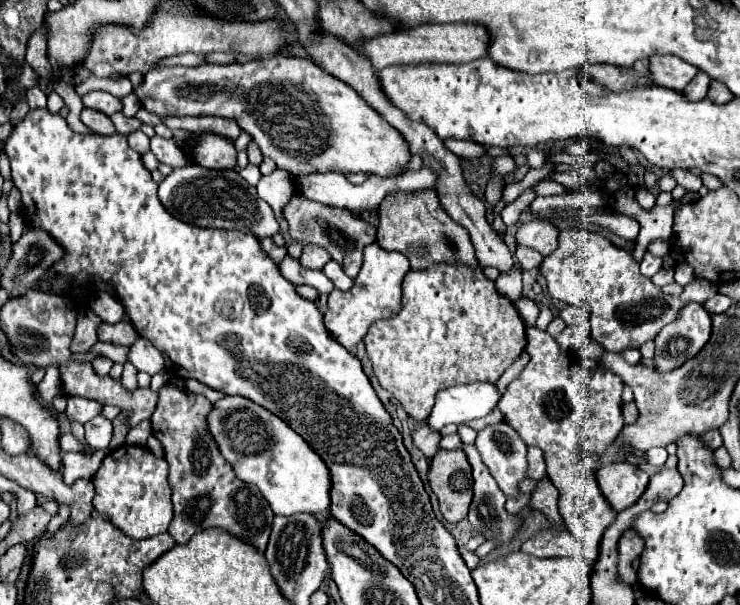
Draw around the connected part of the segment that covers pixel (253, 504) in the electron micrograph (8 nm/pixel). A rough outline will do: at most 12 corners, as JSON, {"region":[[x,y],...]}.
{"region":[[168,383],[150,421],[188,543],[220,527],[264,553],[274,513],[206,431],[212,403]]}

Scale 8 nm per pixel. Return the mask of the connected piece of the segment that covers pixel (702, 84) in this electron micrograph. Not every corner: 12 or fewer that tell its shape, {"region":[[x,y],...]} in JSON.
{"region":[[698,69],[686,85],[684,95],[698,101],[708,93],[710,75]]}

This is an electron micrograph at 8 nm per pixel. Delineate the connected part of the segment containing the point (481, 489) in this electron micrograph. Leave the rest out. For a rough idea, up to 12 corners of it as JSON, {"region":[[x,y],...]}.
{"region":[[462,445],[474,477],[468,521],[486,539],[508,543],[520,521],[504,511],[476,445]]}

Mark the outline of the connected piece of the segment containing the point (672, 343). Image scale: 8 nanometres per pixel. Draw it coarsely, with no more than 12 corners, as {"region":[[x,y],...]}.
{"region":[[686,303],[656,335],[654,367],[672,371],[708,341],[704,305]]}

